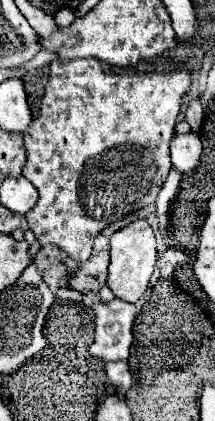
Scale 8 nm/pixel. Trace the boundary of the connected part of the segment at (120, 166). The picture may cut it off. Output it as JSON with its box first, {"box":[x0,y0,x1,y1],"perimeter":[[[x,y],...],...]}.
{"box":[22,57,192,261],"perimeter":[[[94,57],[72,59],[68,63],[52,61],[40,115],[32,119],[30,127],[24,131],[28,161],[22,175],[40,193],[36,207],[26,219],[30,231],[42,245],[54,243],[72,259],[86,261],[92,253],[94,237],[104,227],[156,201],[172,167],[168,143],[174,135],[174,123],[190,85],[192,77],[186,73],[184,65],[178,65],[172,75],[138,71],[118,75],[110,65]]]}

